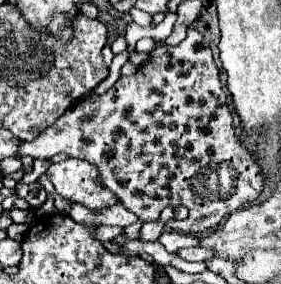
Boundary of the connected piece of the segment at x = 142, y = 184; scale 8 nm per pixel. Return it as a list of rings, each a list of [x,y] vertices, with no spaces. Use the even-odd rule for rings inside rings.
[[[188,29],[180,45],[158,45],[132,77],[120,77],[104,95],[90,93],[84,101],[72,105],[56,125],[40,133],[40,137],[20,145],[20,157],[32,155],[34,159],[50,159],[58,153],[92,161],[100,169],[104,185],[108,185],[108,189],[120,197],[122,205],[142,221],[158,219],[168,205],[186,205],[190,215],[184,221],[168,221],[166,229],[192,235],[214,229],[238,207],[252,203],[260,195],[264,181],[256,159],[248,155],[234,133],[218,67],[208,43],[196,29]]]

